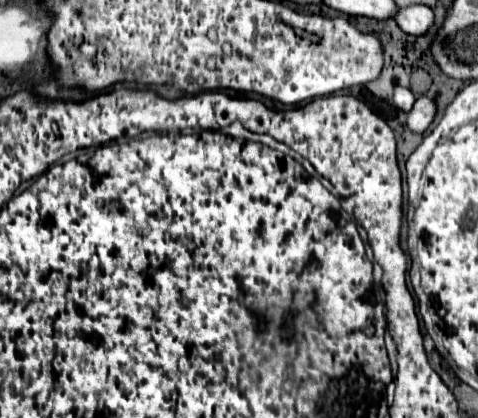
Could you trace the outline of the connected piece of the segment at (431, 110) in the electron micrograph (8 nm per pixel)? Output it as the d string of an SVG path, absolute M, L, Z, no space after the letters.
M418 98L412 112L408 114L408 128L416 134L422 134L436 116L436 102L430 98Z

